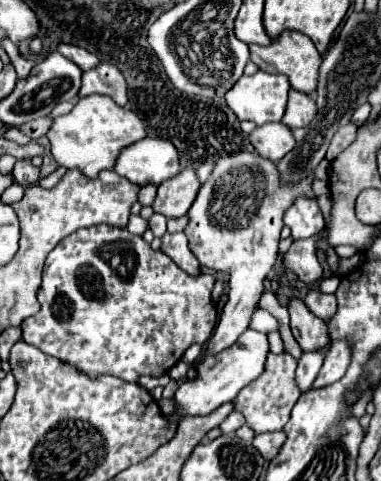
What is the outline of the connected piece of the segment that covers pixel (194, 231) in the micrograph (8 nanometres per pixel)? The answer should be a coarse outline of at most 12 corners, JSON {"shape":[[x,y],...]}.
{"shape":[[219,158],[189,210],[202,266],[229,300],[187,376],[249,328],[277,260],[283,212],[315,196],[271,160]]}

